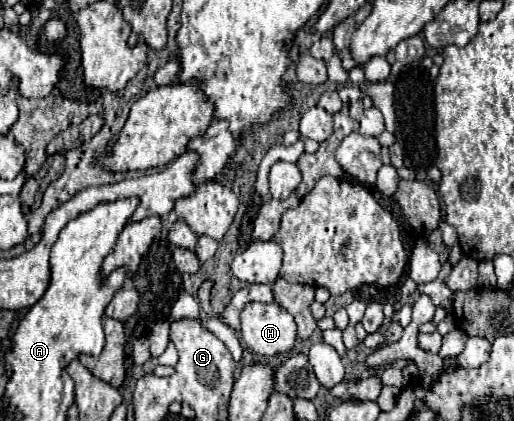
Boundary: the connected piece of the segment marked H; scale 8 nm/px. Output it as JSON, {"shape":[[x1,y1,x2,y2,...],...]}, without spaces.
{"shape":[[250,302,240,314,242,340,260,356,274,356,288,352,298,336,296,322,276,302]]}

